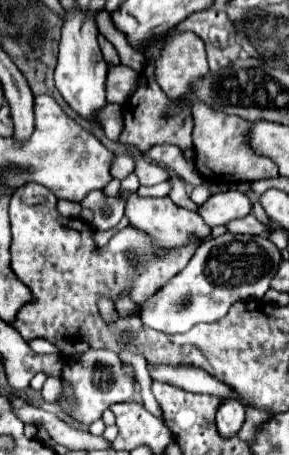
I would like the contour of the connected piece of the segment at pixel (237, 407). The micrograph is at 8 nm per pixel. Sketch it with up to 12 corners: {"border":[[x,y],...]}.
{"border":[[222,398],[216,414],[218,432],[232,438],[244,424],[244,404]]}

